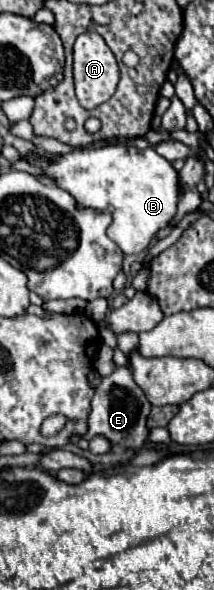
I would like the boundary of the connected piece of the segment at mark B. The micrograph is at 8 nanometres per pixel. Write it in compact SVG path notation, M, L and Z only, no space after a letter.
M106 146L106 148L96 148L96 150L76 150L70 154L62 154L54 160L46 158L36 158L36 156L26 156L28 162L42 166L50 176L56 178L56 184L64 190L68 190L80 206L88 206L94 210L104 210L112 214L112 226L108 228L108 238L114 240L124 254L138 254L150 246L150 240L156 236L158 230L166 228L168 222L176 214L176 204L182 194L180 186L180 176L178 170L162 158L154 148L138 150L134 146Z

